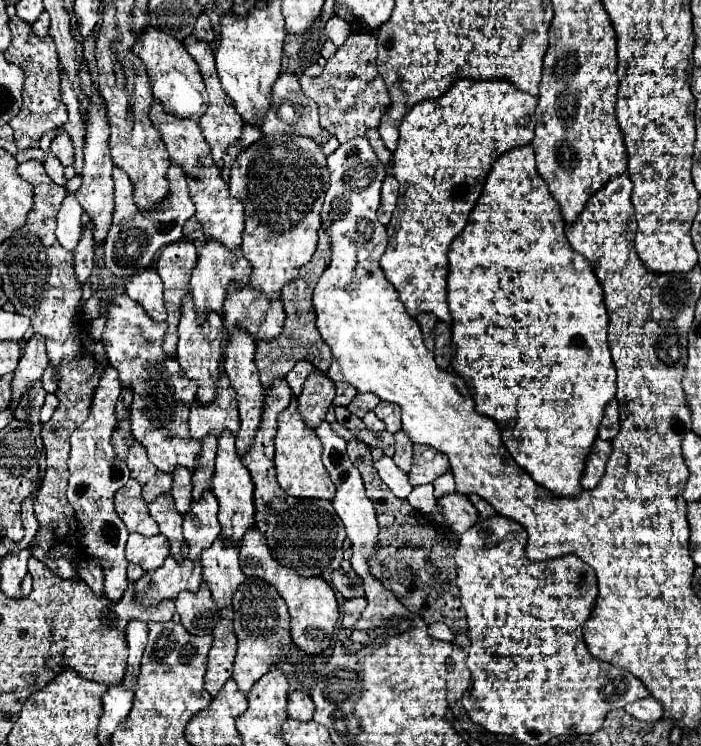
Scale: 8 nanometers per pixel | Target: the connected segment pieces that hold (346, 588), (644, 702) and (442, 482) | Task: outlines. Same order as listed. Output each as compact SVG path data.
M334 570L332 572L332 584L344 598L358 598L364 594L362 578L354 570Z
M652 696L642 698L642 700L638 700L638 702L632 702L632 704L626 704L624 710L626 710L630 716L634 716L634 718L638 718L638 720L642 720L642 722L654 722L654 720L662 718L662 714L664 714L664 708L662 708L660 702L654 700Z
M446 472L444 476L440 476L440 480L434 482L434 498L440 500L442 496L452 492L454 492L454 478L452 478L452 472Z

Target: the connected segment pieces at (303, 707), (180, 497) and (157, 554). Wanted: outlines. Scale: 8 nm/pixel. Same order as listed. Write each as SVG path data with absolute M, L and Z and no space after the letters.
M290 692L288 694L288 716L300 722L310 722L314 714L312 698L304 692Z
M176 466L172 476L174 476L174 482L172 482L170 494L176 502L176 510L180 514L186 514L190 508L190 502L192 502L192 474L184 466Z
M140 534L128 536L126 558L128 558L128 562L142 566L146 572L156 570L168 554L170 554L170 546L162 534L156 534L152 538L146 538Z

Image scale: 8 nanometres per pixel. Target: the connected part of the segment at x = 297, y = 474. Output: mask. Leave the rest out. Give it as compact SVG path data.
M292 400L278 416L278 432L274 438L276 444L276 478L280 488L294 498L318 498L318 500L332 500L336 486L332 484L324 464L322 464L322 444L320 438L314 434L312 428L306 426L298 412L298 402Z

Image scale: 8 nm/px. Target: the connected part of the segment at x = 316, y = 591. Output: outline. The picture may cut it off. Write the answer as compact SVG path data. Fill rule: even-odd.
M250 528L240 540L240 568L246 576L258 576L266 580L268 584L272 584L278 590L278 594L286 600L288 612L290 612L290 636L300 650L304 650L306 654L320 654L322 650L330 646L334 624L338 620L338 602L336 602L334 590L324 578L318 578L318 576L304 578L280 566L272 558L262 532L256 528Z

